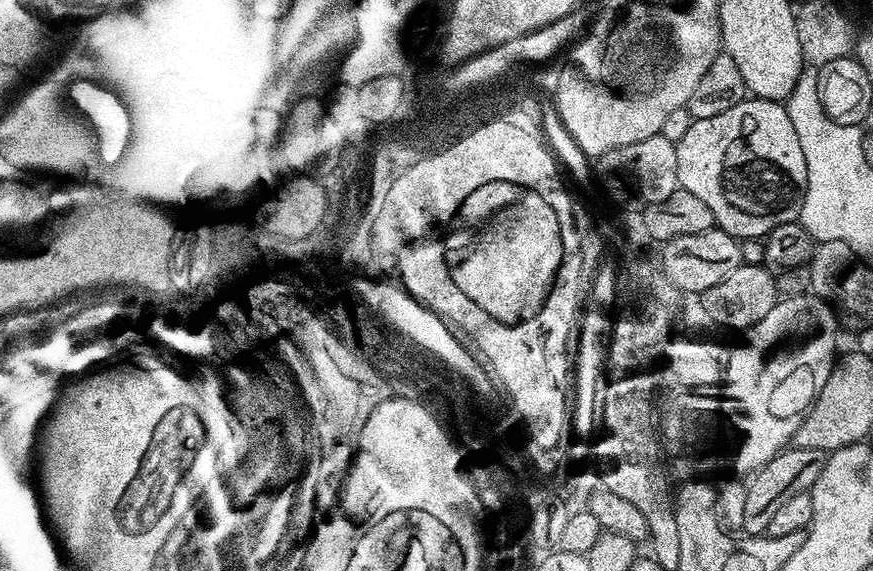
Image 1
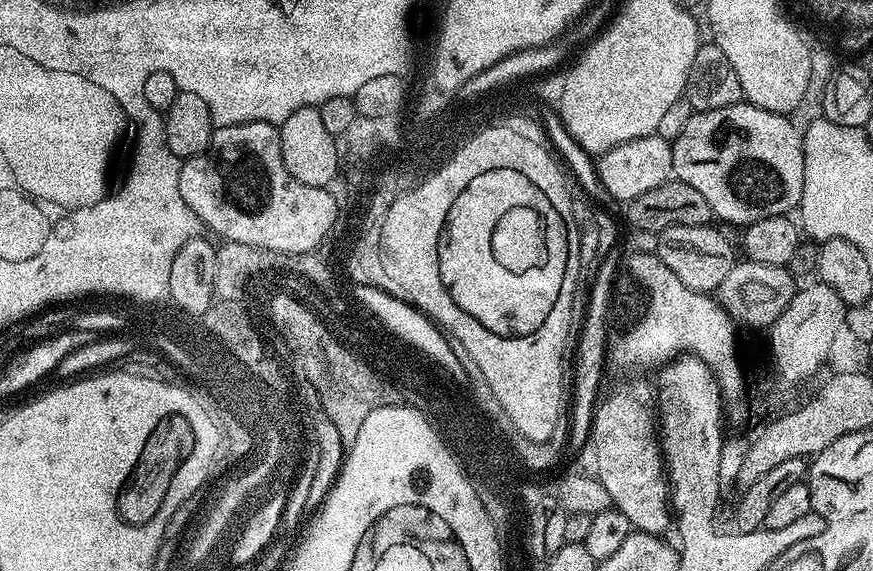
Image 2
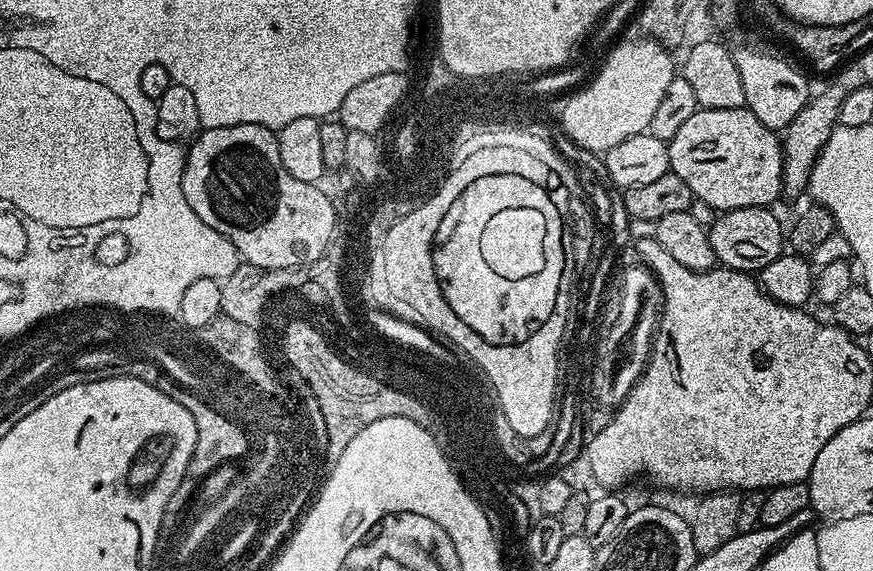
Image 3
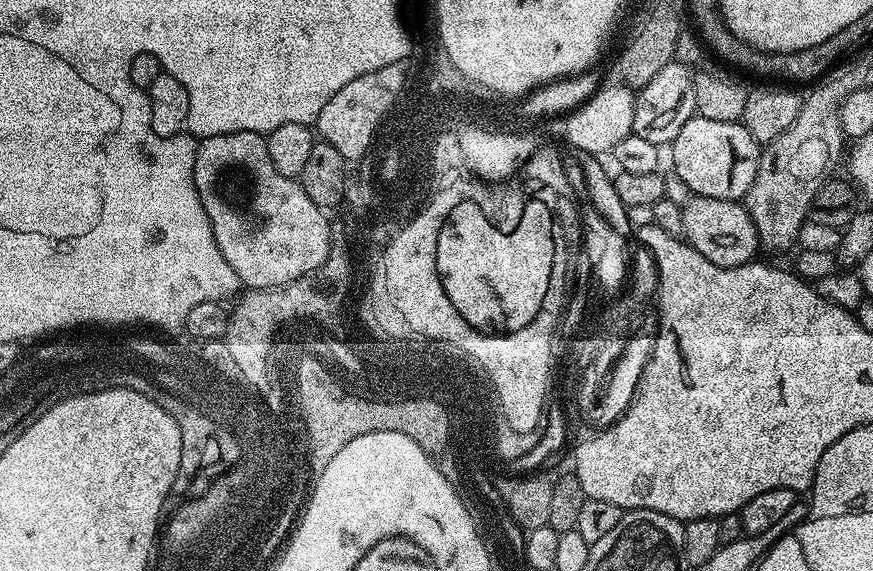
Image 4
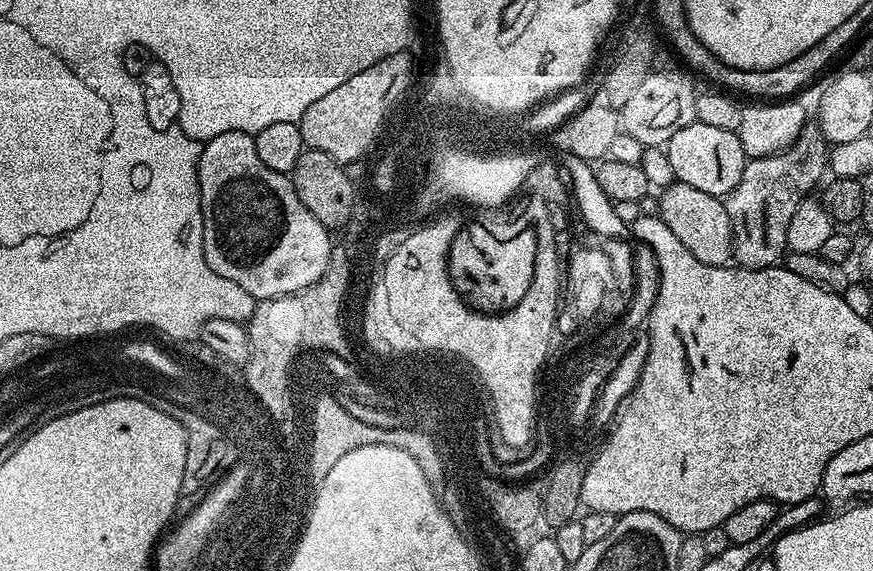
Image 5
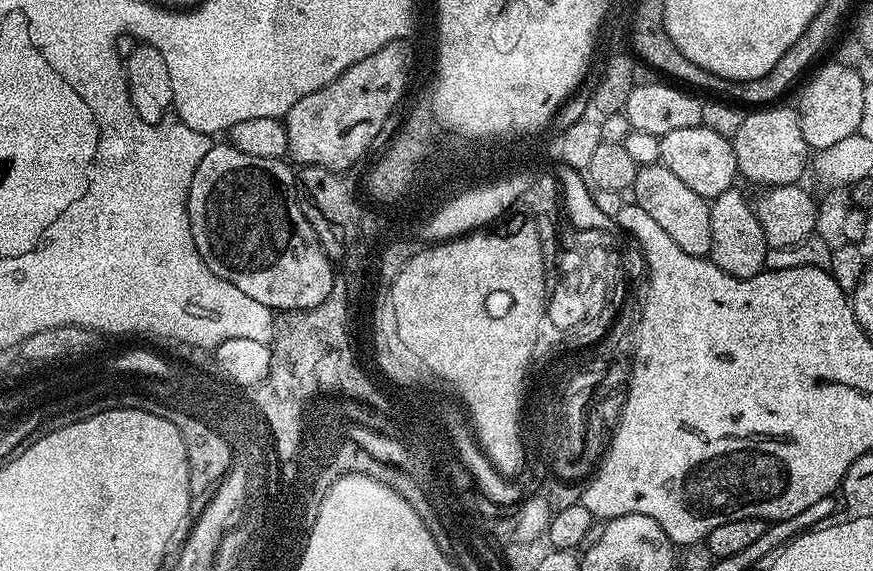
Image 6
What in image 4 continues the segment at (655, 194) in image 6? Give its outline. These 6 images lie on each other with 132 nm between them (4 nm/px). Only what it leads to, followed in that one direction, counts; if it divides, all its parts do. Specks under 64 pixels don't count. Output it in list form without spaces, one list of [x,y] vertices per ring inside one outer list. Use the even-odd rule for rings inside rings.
[[[693,195],[691,202],[684,208],[682,226],[686,243],[698,250],[702,258],[714,262],[714,266],[733,268],[753,263],[757,259],[756,251],[762,248],[759,232],[747,208],[738,200]]]

